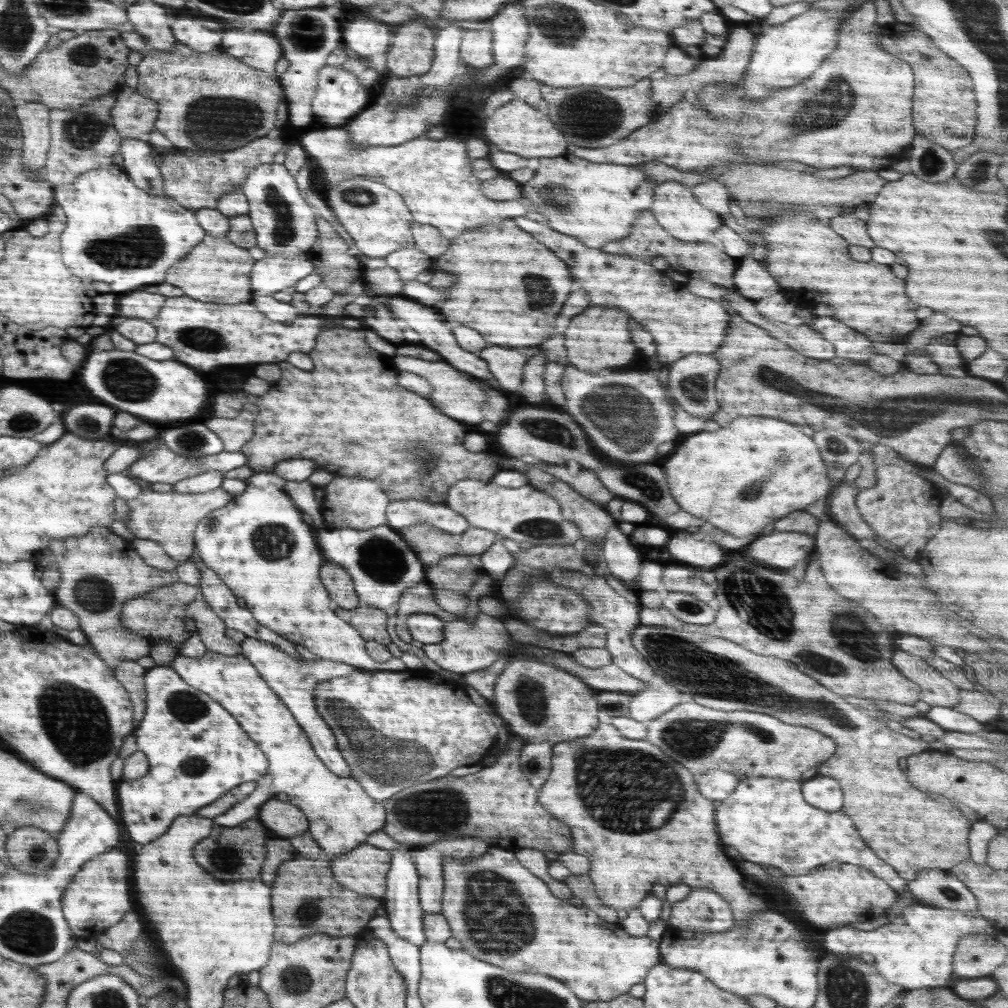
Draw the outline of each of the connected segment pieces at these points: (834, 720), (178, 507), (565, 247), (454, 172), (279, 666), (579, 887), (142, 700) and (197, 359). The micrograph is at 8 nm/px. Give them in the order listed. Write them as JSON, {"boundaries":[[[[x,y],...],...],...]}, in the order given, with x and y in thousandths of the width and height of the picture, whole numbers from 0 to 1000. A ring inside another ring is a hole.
{"boundaries":[[[[635,619],[626,628],[626,638],[645,659],[652,674],[668,679],[676,688],[692,689],[691,694],[688,693],[688,695],[693,699],[716,705],[738,704],[739,698],[742,697],[756,700],[758,708],[764,708],[785,719],[800,720],[811,724],[828,734],[830,741],[827,750],[821,753],[819,758],[813,760],[811,769],[822,770],[833,778],[837,786],[835,807],[845,812],[847,820],[851,822],[851,828],[861,840],[869,845],[871,851],[875,851],[879,858],[887,860],[889,866],[895,868],[895,872],[899,874],[899,882],[890,885],[888,895],[894,889],[905,889],[901,885],[901,877],[907,874],[915,863],[941,864],[952,855],[962,851],[963,845],[958,831],[964,825],[968,809],[960,806],[962,810],[960,813],[952,808],[952,804],[938,802],[937,798],[915,788],[913,784],[905,780],[900,769],[897,770],[898,763],[891,760],[891,756],[896,756],[899,751],[921,744],[922,736],[885,725],[870,715],[864,707],[847,701],[838,692],[810,677],[808,673],[796,669],[784,657],[778,657],[775,653],[768,653],[768,651],[748,649],[740,645],[738,641],[732,641],[718,633],[708,633],[700,629],[681,629],[675,624],[669,625],[662,621]]],[[[220,483],[204,488],[183,490],[177,487],[143,486],[135,494],[126,497],[128,517],[125,522],[135,534],[156,538],[169,554],[182,559],[193,546],[191,530],[199,514],[211,506],[224,502],[230,495],[231,490]]],[[[512,216],[510,222],[522,228],[540,244],[550,248],[558,260],[565,266],[568,280],[573,280],[585,294],[587,302],[595,304],[609,304],[625,313],[627,317],[637,321],[643,329],[647,329],[649,337],[653,339],[653,355],[656,363],[665,362],[681,351],[708,351],[712,343],[718,339],[720,325],[724,321],[722,310],[704,296],[688,294],[681,288],[679,282],[665,278],[657,270],[653,270],[646,262],[639,262],[625,254],[609,254],[599,252],[595,248],[585,248],[573,238],[554,232],[548,226],[534,222],[524,216]]],[[[321,127],[321,129],[310,129],[310,131],[302,133],[302,139],[298,139],[298,141],[304,153],[312,156],[315,160],[316,165],[320,167],[322,179],[326,184],[330,185],[353,175],[365,175],[365,177],[387,186],[387,188],[395,190],[401,197],[404,206],[409,210],[409,216],[413,220],[433,224],[446,238],[454,236],[462,228],[476,226],[480,222],[496,222],[498,218],[494,218],[494,216],[510,216],[510,214],[520,214],[522,212],[518,202],[512,200],[512,198],[494,200],[494,198],[486,198],[486,196],[482,196],[478,192],[478,188],[476,188],[478,181],[468,173],[466,157],[462,155],[460,141],[454,139],[454,137],[430,139],[421,135],[406,139],[401,143],[394,143],[393,145],[369,144],[360,148],[352,148],[345,131],[341,127]]],[[[246,631],[239,637],[239,650],[248,656],[248,659],[256,666],[260,675],[272,686],[273,690],[286,701],[286,704],[292,709],[294,716],[304,727],[313,747],[323,759],[323,762],[344,774],[348,770],[347,761],[335,742],[330,724],[323,718],[323,715],[315,706],[313,699],[313,683],[318,677],[323,677],[328,673],[343,671],[353,666],[358,666],[361,663],[349,661],[339,656],[295,654],[267,637]]],[[[581,868],[563,870],[560,875],[568,883],[568,889],[578,893],[578,899],[583,901],[598,911],[600,914],[611,916],[617,912],[618,908],[613,907],[612,903],[598,898],[597,892],[592,890],[587,871]]],[[[124,655],[113,665],[120,680],[128,686],[128,691],[133,697],[133,714],[140,718],[144,710],[144,700],[147,698],[147,687],[144,685],[145,662],[139,661],[135,655]]],[[[187,294],[165,296],[159,312],[149,319],[157,327],[155,339],[169,343],[173,347],[174,358],[183,359],[202,369],[222,361],[280,359],[292,347],[310,347],[313,333],[321,325],[321,317],[315,313],[298,313],[292,317],[292,321],[280,321],[260,313],[250,299],[225,303],[200,300]]]]}

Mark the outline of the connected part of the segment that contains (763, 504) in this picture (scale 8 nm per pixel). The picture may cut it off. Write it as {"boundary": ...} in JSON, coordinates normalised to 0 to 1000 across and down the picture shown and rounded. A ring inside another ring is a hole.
{"boundary":[[[745,413],[729,415],[719,424],[712,425],[714,425],[714,427],[710,427],[710,429],[694,429],[694,431],[688,431],[688,433],[685,433],[685,435],[681,435],[681,437],[679,437],[679,442],[675,442],[673,446],[669,446],[661,452],[663,456],[661,456],[659,462],[657,462],[659,468],[661,468],[662,479],[669,496],[681,508],[698,514],[700,518],[704,518],[704,520],[707,520],[710,524],[716,524],[716,526],[728,532],[745,532],[748,536],[750,533],[756,531],[756,526],[758,526],[760,520],[768,520],[777,512],[783,511],[784,509],[798,507],[801,502],[820,492],[824,484],[822,470],[817,462],[817,458],[815,458],[815,454],[813,454],[813,447],[812,446],[811,440],[806,434],[798,431],[796,423],[777,418],[776,416]]]}

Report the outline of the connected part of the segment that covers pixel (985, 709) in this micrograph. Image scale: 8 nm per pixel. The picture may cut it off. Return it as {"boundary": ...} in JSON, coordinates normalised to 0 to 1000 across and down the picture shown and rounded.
{"boundary":[[[952,684],[951,687],[951,695],[947,700],[948,704],[951,704],[953,707],[959,708],[969,714],[970,716],[976,717],[984,714],[985,712],[991,712],[991,704],[992,704],[992,695],[982,687],[978,687],[978,688],[966,685],[956,685]]]}

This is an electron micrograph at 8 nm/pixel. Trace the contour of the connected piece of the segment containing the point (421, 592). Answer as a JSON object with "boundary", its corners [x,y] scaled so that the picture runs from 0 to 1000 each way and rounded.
{"boundary":[[[424,577],[415,578],[409,583],[404,583],[395,596],[394,609],[396,611],[405,611],[406,609],[430,609],[437,612],[442,618],[450,617],[455,611],[448,607],[444,607],[435,599],[429,581]]]}

